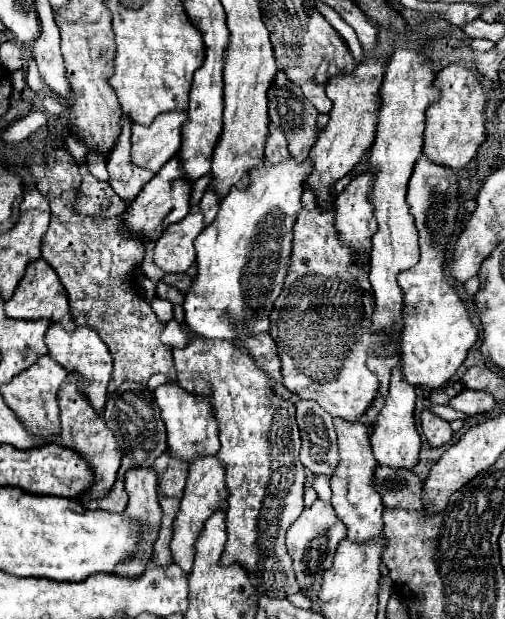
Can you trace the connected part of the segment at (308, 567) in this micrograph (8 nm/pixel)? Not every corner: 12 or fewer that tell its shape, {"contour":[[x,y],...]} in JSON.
{"contour":[[316,499],[286,533],[294,571],[312,603],[346,525]]}

